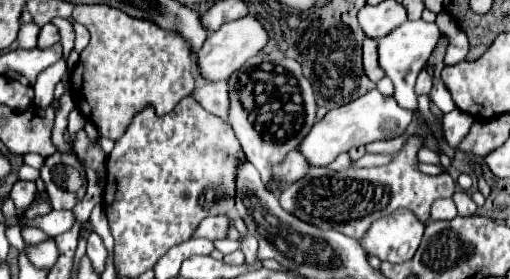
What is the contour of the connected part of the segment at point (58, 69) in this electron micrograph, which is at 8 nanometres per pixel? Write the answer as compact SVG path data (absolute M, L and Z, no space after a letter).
M61 57L53 67L49 67L49 69L43 71L43 73L39 73L37 83L33 85L33 91L35 91L35 105L37 105L37 107L47 107L47 103L53 101L55 85L63 79L63 75L65 75L67 71L69 71L67 61Z

